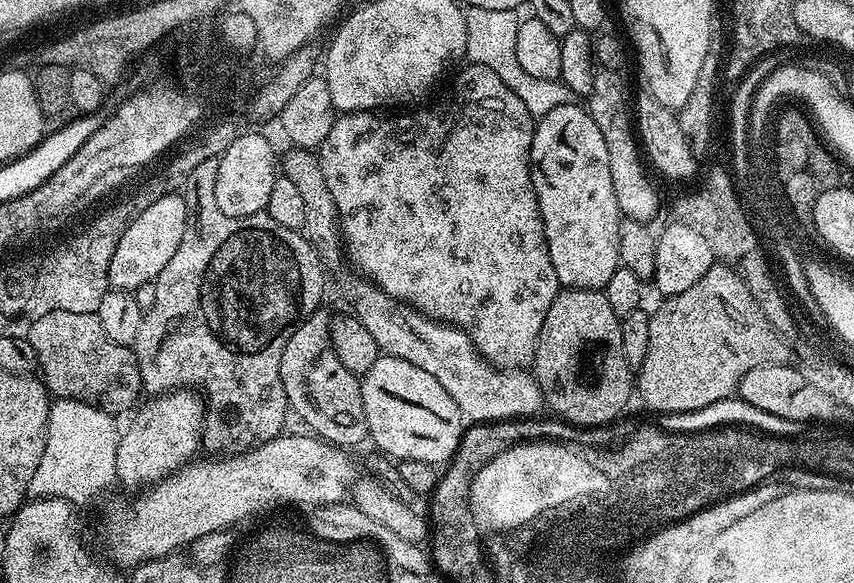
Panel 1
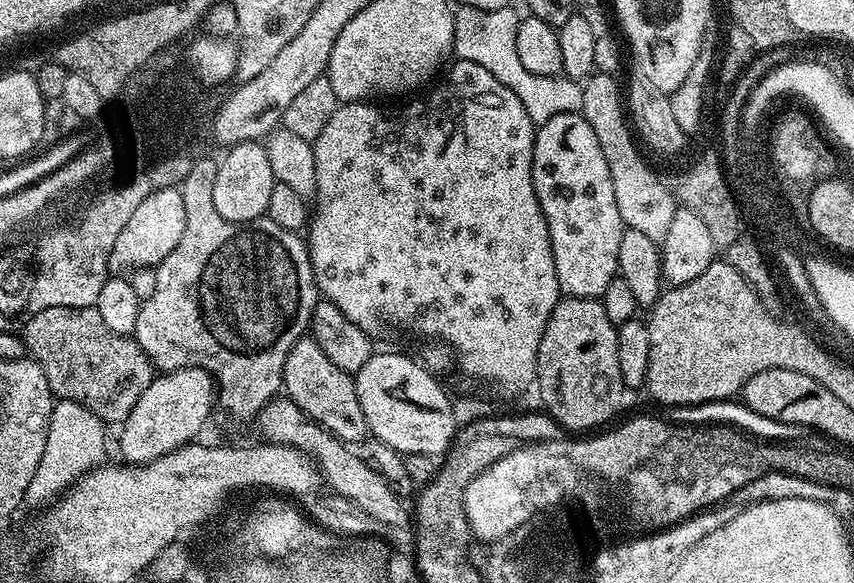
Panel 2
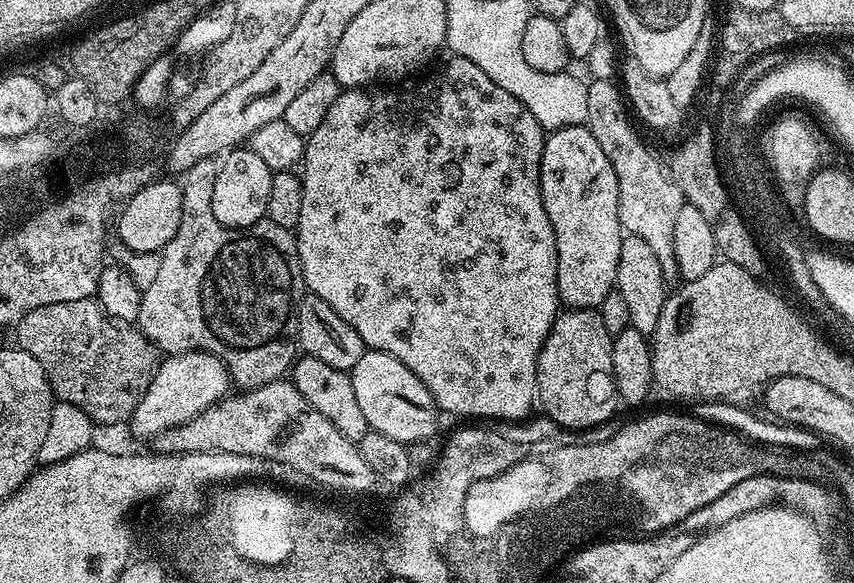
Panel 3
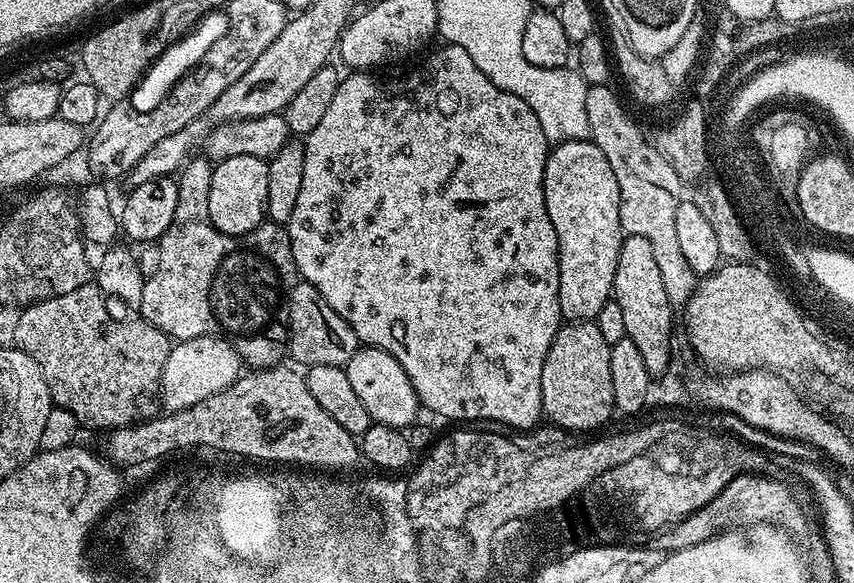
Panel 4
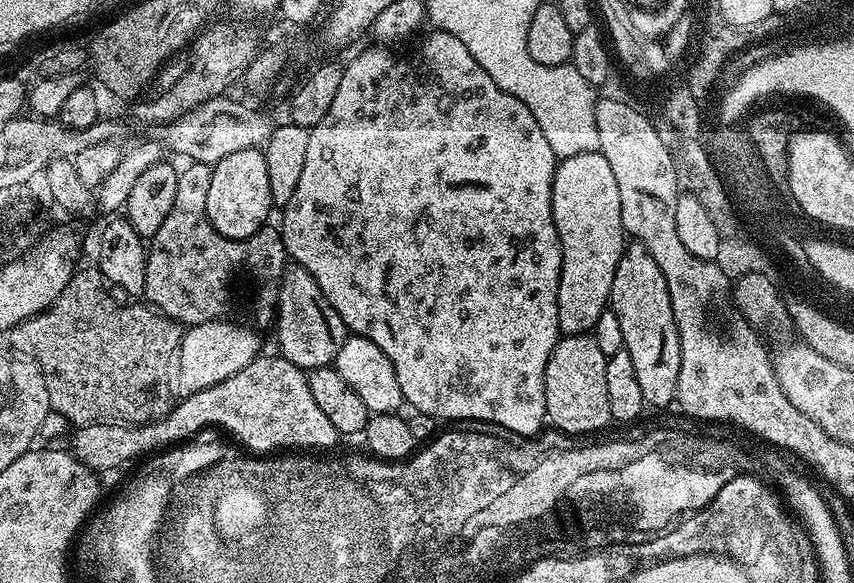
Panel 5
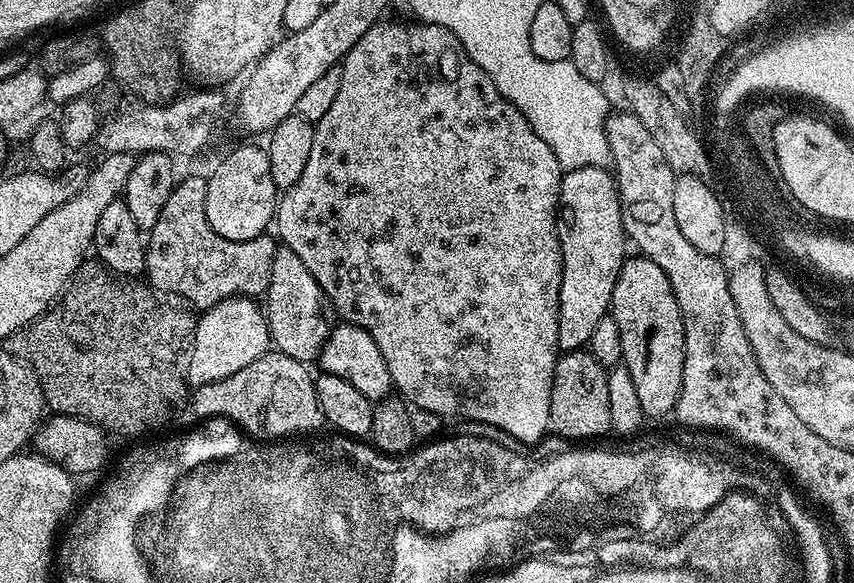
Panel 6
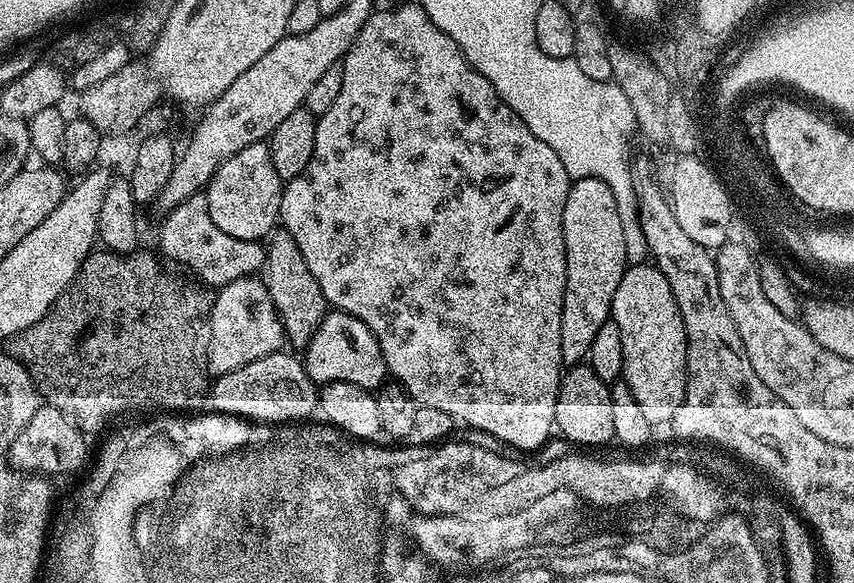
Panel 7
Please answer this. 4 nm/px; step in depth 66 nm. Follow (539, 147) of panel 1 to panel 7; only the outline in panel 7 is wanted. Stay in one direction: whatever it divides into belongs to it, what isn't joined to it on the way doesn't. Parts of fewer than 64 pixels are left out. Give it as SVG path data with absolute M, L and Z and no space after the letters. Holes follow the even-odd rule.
M598 178L572 180L562 210L562 226L566 246L566 290L560 327L560 358L565 365L575 366L587 361L588 351L598 335L598 329L610 319L614 290L618 290L618 282L622 282L622 274L629 263L626 258L622 218L618 218L618 202L614 202L614 194L610 186L606 186L606 182Z

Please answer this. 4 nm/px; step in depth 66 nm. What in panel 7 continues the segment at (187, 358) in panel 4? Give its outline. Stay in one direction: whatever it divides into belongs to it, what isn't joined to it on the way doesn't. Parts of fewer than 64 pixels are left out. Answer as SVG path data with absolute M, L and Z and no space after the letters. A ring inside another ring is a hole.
M256 276L242 278L225 284L215 293L206 320L208 328L209 373L233 372L235 368L246 366L271 352L285 347L284 327L276 313L274 302L266 290L263 279ZM212 371L212 372L211 372Z

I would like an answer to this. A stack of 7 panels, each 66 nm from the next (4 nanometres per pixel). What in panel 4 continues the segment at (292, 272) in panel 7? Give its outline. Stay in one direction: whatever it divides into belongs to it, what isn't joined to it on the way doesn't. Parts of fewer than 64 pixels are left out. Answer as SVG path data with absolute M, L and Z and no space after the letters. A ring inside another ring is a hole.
M297 282L288 291L286 301L288 309L288 351L289 357L293 356L297 360L297 365L303 366L344 366L355 354L358 341L354 330L314 290L314 286Z

